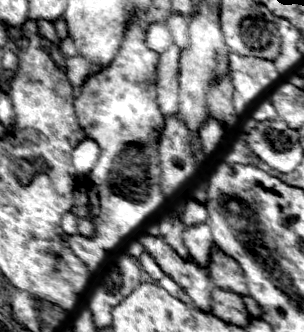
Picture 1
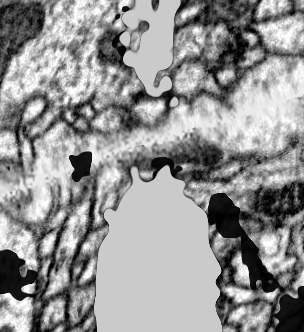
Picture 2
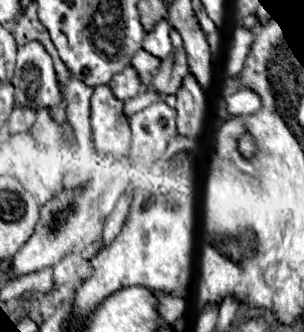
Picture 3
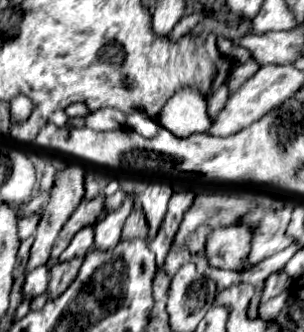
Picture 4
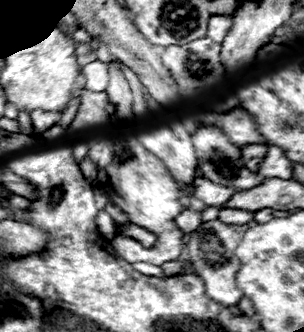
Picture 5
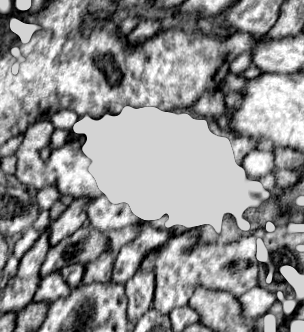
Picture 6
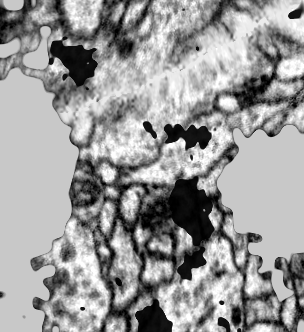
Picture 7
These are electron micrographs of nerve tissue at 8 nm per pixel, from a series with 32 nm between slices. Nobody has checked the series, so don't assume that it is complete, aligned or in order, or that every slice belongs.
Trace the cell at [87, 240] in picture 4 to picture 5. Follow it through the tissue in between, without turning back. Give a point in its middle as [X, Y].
[277, 164]

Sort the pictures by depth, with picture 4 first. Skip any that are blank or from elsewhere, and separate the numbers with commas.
4, 2, 3, 1, 6, 5, 7

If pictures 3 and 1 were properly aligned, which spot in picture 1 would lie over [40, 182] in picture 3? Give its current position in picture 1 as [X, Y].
[249, 74]

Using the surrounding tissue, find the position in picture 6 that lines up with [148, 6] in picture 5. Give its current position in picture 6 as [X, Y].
[300, 239]

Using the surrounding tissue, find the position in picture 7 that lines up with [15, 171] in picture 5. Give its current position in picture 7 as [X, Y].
[152, 0]

